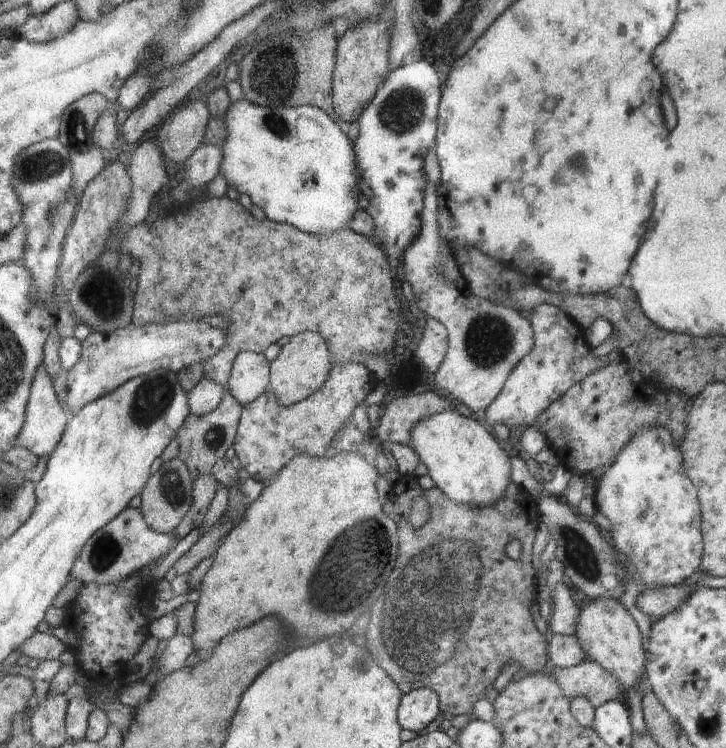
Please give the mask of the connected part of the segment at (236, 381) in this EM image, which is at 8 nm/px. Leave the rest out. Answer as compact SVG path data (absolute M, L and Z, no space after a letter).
M240 352L232 365L227 388L241 406L246 406L262 397L268 386L268 362L262 353Z

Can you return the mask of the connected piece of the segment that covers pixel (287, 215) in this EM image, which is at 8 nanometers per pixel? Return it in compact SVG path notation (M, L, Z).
M244 99L233 102L224 118L228 136L222 146L220 171L226 182L230 182L240 194L246 194L254 206L260 206L268 219L292 224L310 234L322 230L350 230L350 214L353 221L358 212L358 194L362 196L362 190L358 192L358 180L360 186L365 182L360 156L354 152L350 137L326 113L310 105L272 108L256 106Z

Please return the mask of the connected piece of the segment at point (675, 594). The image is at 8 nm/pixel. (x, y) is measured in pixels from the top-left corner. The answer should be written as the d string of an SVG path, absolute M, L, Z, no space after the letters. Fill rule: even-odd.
M673 585L672 587L641 589L636 600L639 610L648 614L654 621L680 608L682 602L696 590L696 585Z

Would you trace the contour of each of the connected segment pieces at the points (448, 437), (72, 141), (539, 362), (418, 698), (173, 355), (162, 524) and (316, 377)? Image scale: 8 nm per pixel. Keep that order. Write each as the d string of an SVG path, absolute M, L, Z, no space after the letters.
M450 406L444 412L424 418L412 430L410 445L426 464L436 487L454 502L474 508L494 504L511 482L510 456L478 420L459 407Z
M94 93L82 98L76 104L72 104L71 108L64 114L62 132L59 140L64 142L64 146L70 150L70 156L72 156L74 172L76 174L73 187L74 194L78 198L78 204L84 200L88 185L94 178L98 178L106 168L108 153L96 146L94 130L96 130L100 118L108 112L109 107L110 103L106 100L104 94Z
M540 304L531 308L529 314L535 327L536 346L520 360L507 378L502 392L488 406L486 421L493 428L499 424L507 426L510 431L518 426L530 427L540 414L548 410L548 406L552 406L552 402L559 401L568 389L587 378L588 374L604 368L606 364L618 364L623 360L618 349L600 358L600 350L594 350L588 342L588 329L555 306Z
M417 688L404 694L404 706L399 708L400 726L420 732L438 716L438 695L429 688Z
M206 322L152 323L139 327L132 325L116 332L93 331L83 340L83 357L74 370L69 370L63 402L68 405L71 416L86 405L110 395L133 378L154 373L155 370L170 369L179 373L189 366L204 363L224 347L225 331Z
M181 456L164 462L159 471L152 476L147 488L143 490L142 509L148 524L154 530L170 534L182 525L195 505L195 481L196 478Z
M300 332L290 338L288 344L281 346L280 352L271 364L271 388L282 406L292 406L303 401L322 388L330 376L332 362L331 349L327 339L319 332Z

